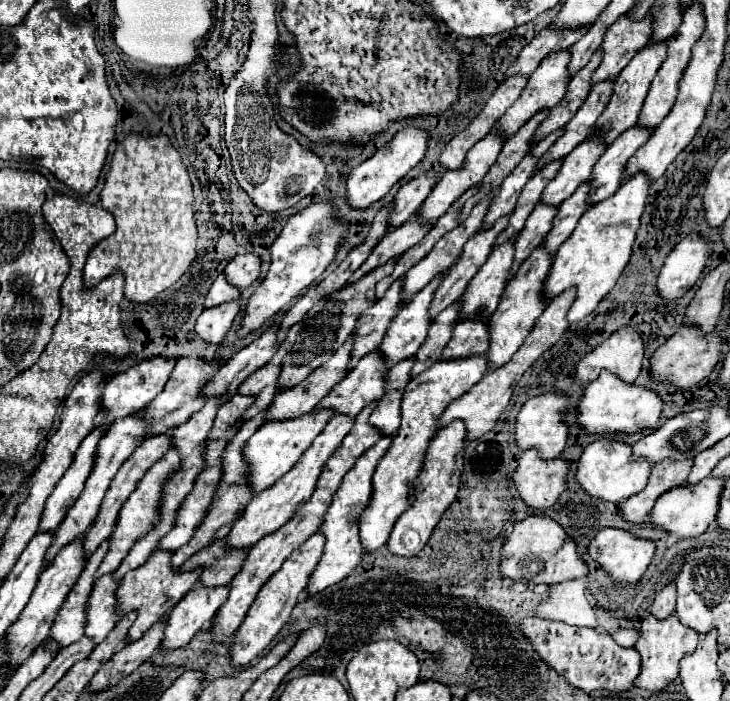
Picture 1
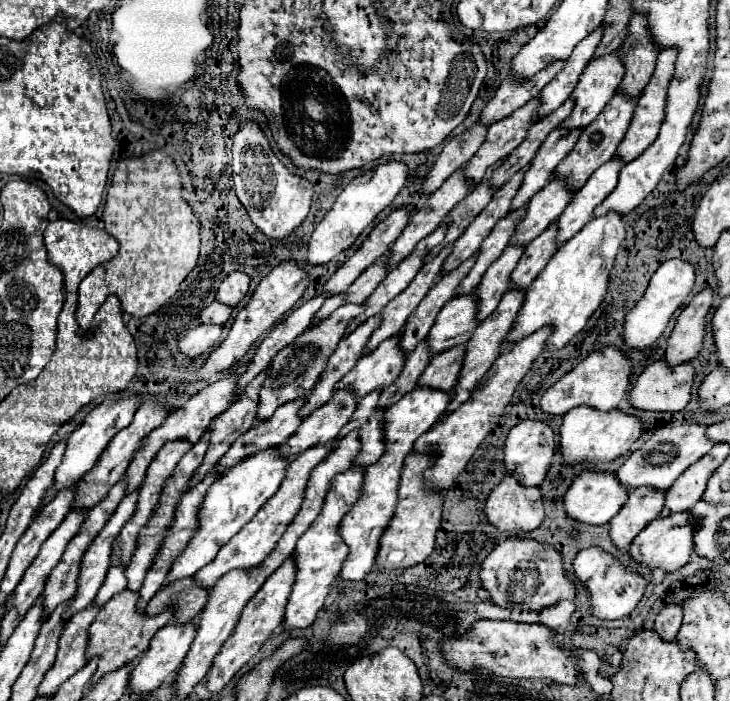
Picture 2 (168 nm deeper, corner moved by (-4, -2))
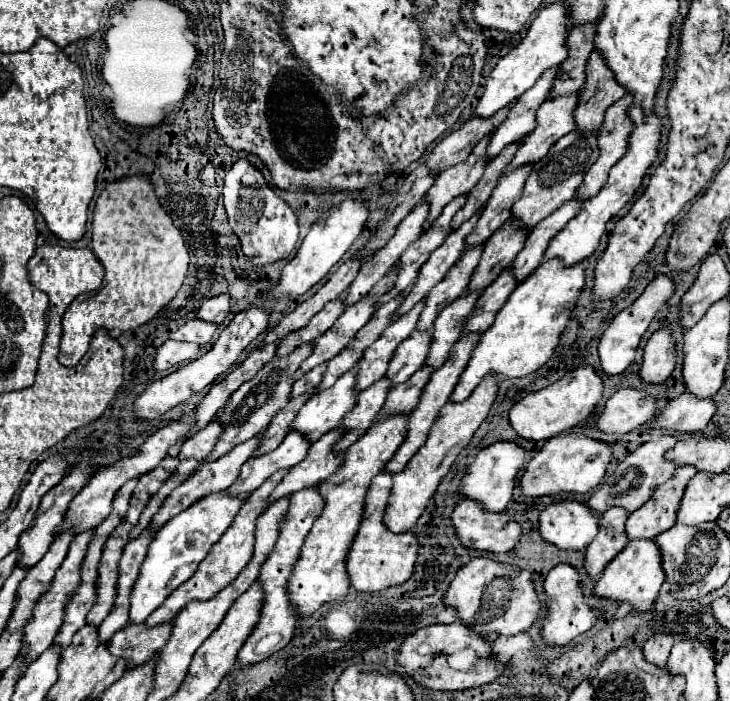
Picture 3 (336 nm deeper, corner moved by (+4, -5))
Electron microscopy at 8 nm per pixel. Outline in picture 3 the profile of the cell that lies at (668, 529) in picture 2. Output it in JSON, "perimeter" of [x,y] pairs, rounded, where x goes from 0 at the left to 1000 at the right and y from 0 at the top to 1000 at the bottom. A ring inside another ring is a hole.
{"perimeter":[[[893,769],[866,772],[849,786],[825,815],[825,823],[816,829],[814,849],[847,860],[863,860],[868,874],[885,874],[893,869],[893,860],[910,832],[910,815],[904,803],[904,786]]]}

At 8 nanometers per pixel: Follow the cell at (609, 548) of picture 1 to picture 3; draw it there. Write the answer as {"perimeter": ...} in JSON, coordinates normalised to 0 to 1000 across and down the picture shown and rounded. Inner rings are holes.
{"perimeter":[[[778,803],[762,806],[745,826],[745,843],[748,843],[748,860],[751,860],[751,877],[745,883],[745,892],[740,897],[742,914],[751,923],[770,923],[778,920],[786,909],[797,906],[800,900],[811,897],[811,892],[827,880],[816,869],[805,863],[805,854],[797,849],[797,840],[792,835],[792,817]]]}

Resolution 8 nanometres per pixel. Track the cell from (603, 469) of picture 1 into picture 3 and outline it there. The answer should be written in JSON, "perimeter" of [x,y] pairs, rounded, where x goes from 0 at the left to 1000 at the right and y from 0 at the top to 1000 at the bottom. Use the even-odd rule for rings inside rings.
{"perimeter":[[[767,715],[740,732],[737,757],[767,786],[797,786],[819,760],[819,738],[800,718]]]}

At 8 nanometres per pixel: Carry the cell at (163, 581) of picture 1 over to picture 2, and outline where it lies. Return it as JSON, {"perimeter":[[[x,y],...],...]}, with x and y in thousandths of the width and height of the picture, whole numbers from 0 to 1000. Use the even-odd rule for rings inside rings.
{"perimeter":[[[170,839],[167,845],[162,845],[162,850],[153,850],[153,856],[148,856],[140,864],[140,873],[132,879],[129,890],[123,893],[121,939],[137,936],[134,956],[126,964],[123,976],[132,976],[142,961],[162,956],[164,950],[184,944],[184,939],[200,930],[214,899],[227,890],[233,890],[233,873],[222,873],[219,879],[200,879],[197,870],[189,870],[189,845],[178,845],[175,839]]]}

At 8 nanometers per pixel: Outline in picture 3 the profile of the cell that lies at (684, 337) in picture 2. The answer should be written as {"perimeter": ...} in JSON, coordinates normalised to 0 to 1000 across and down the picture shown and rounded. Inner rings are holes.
{"perimeter":[[[915,469],[896,475],[885,495],[882,495],[882,512],[879,524],[874,529],[877,541],[888,549],[904,549],[910,546],[926,518],[926,501],[923,501],[923,484],[915,475]]]}

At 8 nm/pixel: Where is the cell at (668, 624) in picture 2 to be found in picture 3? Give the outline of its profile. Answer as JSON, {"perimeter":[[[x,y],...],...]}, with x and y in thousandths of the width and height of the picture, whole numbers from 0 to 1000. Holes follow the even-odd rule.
{"perimeter":[[[899,903],[896,909],[890,909],[882,920],[882,940],[888,946],[896,946],[899,951],[912,951],[915,943],[915,932],[923,920],[923,909],[918,903]]]}

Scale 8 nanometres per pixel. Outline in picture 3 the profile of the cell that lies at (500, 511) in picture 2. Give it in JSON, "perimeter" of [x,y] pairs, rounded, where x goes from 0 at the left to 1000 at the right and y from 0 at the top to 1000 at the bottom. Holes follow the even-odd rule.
{"perimeter":[[[630,715],[616,740],[630,775],[649,786],[693,789],[715,763],[715,752],[693,732],[666,732],[647,715]]]}

